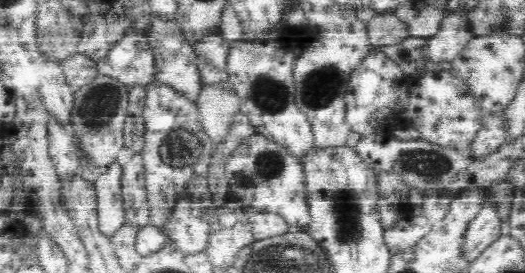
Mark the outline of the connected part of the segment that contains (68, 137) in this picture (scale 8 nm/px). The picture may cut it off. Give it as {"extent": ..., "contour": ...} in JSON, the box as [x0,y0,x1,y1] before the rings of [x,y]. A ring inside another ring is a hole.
{"extent":[48,119,81,182],"contour":[[[52,119],[48,126],[48,139],[48,151],[56,174],[65,182],[67,178],[77,174],[77,168],[80,164],[81,155],[72,141],[72,132]]]}

